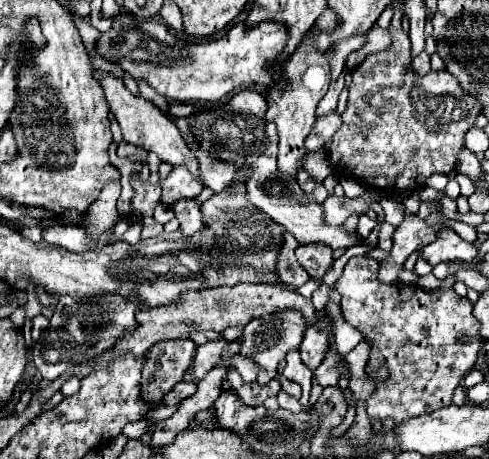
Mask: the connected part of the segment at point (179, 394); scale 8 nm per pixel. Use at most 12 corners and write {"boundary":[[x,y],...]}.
{"boundary":[[181,381],[165,403],[173,403],[191,397],[195,393],[193,381]]}

